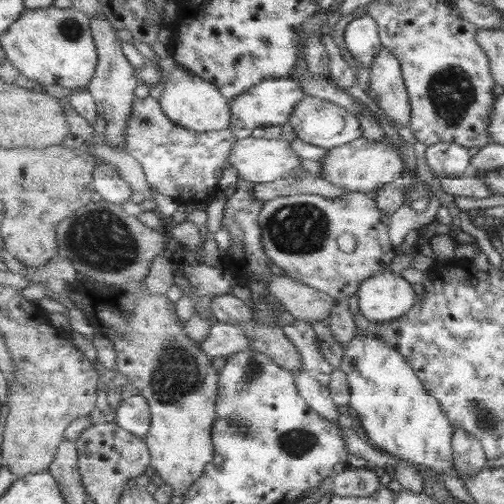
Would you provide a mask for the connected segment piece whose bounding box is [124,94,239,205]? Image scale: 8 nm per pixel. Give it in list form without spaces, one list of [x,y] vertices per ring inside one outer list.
[[[151,94],[147,97],[136,98],[133,101],[128,126],[124,132],[126,133],[124,134],[126,137],[126,144],[124,144],[126,152],[141,162],[149,185],[155,188],[157,193],[183,205],[208,201],[215,196],[219,191],[219,182],[223,178],[223,170],[229,167],[230,157],[239,140],[230,128],[213,132],[196,132],[182,128],[164,112],[159,98],[153,97]]]

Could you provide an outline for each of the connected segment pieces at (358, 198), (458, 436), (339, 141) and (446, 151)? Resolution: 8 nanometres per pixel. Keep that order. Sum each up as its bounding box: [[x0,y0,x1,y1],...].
[[259,192,397,301],[453,428,488,475],[290,96,363,149],[425,143,471,178]]

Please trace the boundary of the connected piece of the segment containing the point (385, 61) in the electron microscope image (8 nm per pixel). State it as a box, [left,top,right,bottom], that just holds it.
[368,47,412,127]

